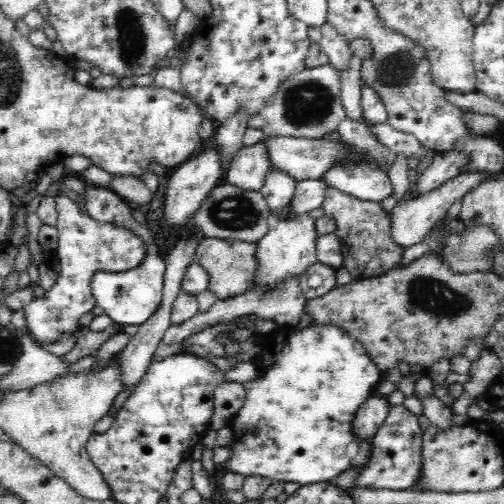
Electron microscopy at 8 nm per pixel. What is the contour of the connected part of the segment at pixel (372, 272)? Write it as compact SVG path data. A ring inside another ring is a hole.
M328 185L327 188L329 190L324 194L321 207L328 218L335 220L334 233L343 251L341 267L346 267L351 278L355 280L377 277L398 269L405 248L392 240L392 235L390 235L391 213L384 211L379 202L360 201L336 188Z

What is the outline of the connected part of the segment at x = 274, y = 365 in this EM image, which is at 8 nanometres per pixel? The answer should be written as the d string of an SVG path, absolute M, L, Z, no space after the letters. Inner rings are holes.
M301 320L297 326L285 326L284 329L276 328L271 334L259 334L253 332L254 346L258 346L258 354L254 354L254 374L250 374L250 378L246 378L246 382L242 382L244 390L247 391L246 401L242 408L234 414L231 425L232 443L228 448L232 449L231 458L224 463L224 466L230 473L248 475L258 475L268 478L271 481L280 482L296 482L296 484L307 485L312 483L333 482L340 474L351 468L357 473L362 472L369 465L370 458L373 457L373 444L368 440L362 440L355 434L354 418L360 406L374 394L376 388L382 381L382 373L373 359L369 357L365 347L354 339L352 335L340 327L338 323L316 323L309 320ZM352 440L358 440L360 449L356 452L356 456L348 456L346 449Z

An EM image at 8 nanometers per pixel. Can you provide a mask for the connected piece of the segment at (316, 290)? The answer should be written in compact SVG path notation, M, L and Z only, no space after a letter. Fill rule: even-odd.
M316 261L310 265L300 276L299 285L307 299L324 296L336 287L337 269Z

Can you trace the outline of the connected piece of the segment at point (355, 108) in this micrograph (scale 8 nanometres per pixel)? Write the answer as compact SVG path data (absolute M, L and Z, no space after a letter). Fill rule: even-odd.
M352 54L352 58L350 58L348 66L345 68L345 71L341 72L341 77L339 78L339 81L340 81L340 92L341 92L340 96L341 96L341 101L342 101L344 110L345 110L345 116L348 117L348 118L351 118L352 120L355 120L356 122L364 123L364 125L366 125L366 127L370 128L369 124L365 124L365 120L363 120L363 110L362 110L362 107L361 107L361 92L362 92L362 86L361 86L361 80L360 80L361 63L362 63L362 60L358 56L356 56L356 54Z

